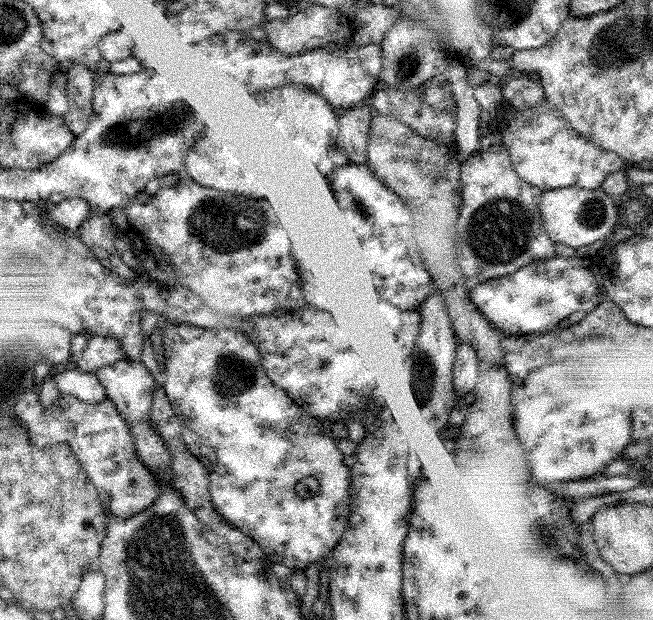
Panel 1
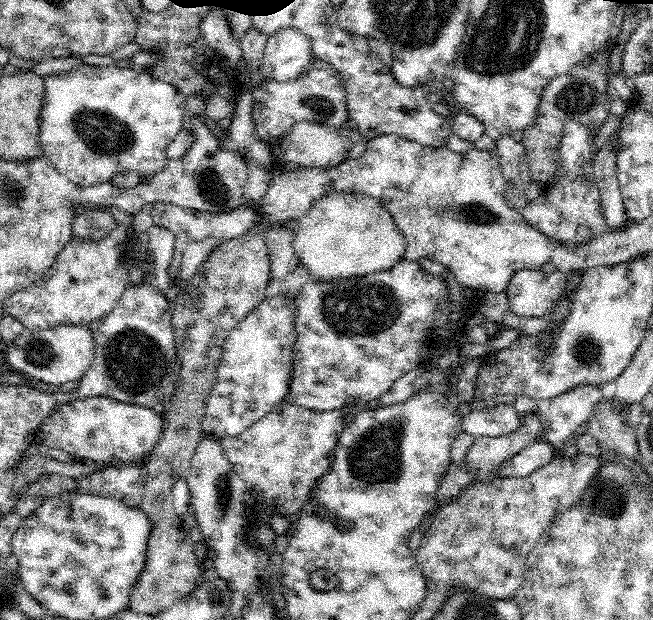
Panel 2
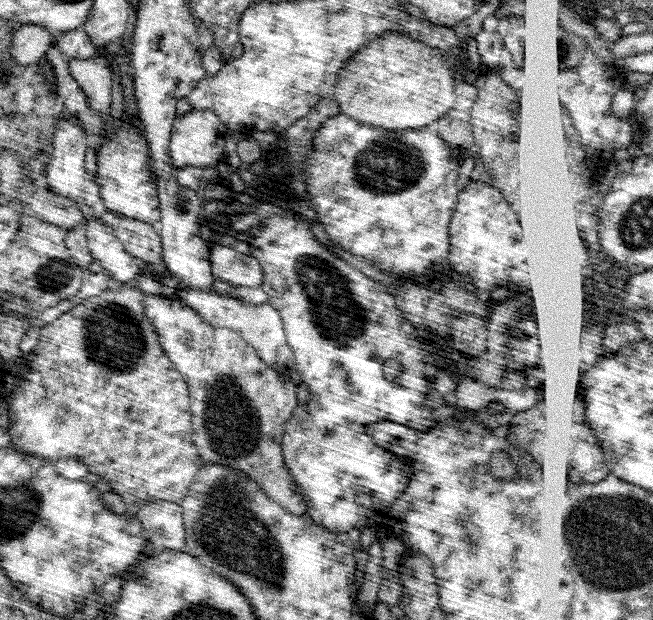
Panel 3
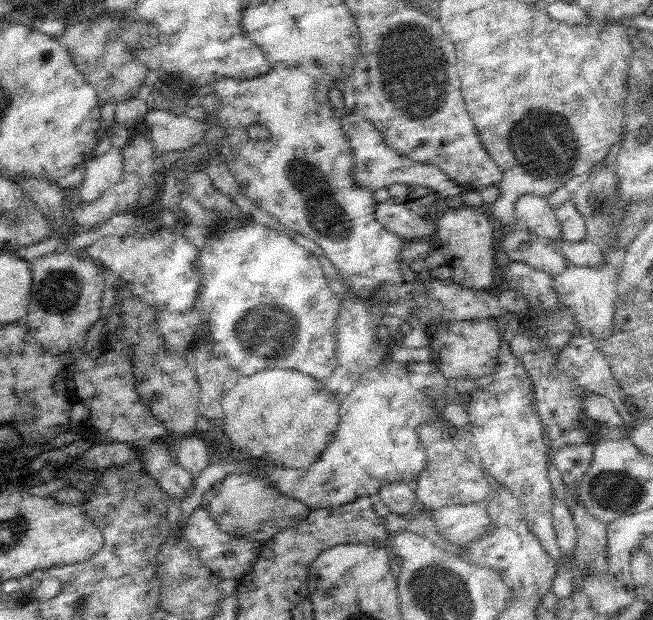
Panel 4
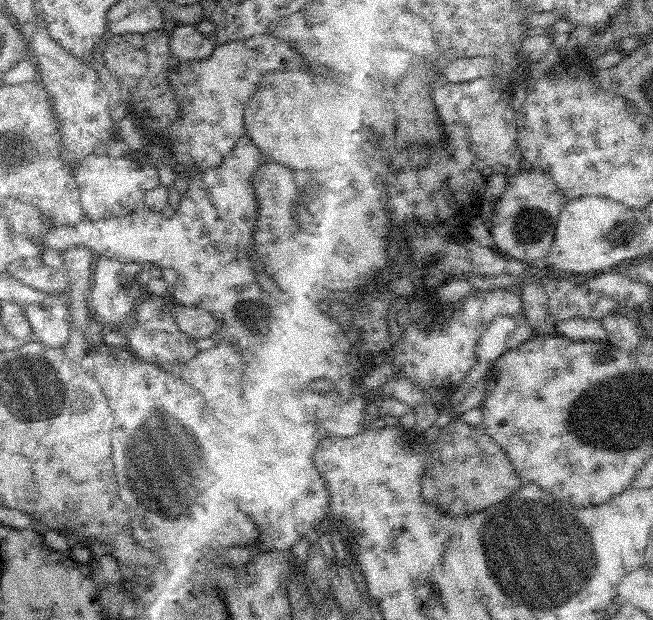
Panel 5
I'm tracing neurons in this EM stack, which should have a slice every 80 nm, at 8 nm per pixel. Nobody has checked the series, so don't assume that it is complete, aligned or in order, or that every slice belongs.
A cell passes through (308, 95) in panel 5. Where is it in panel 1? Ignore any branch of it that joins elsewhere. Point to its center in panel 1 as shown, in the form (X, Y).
(289, 127)

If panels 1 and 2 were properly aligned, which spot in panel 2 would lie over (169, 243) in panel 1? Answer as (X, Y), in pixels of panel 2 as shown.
(432, 326)

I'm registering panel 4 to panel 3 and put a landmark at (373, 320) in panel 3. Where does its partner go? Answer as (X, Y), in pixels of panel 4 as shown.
(274, 175)

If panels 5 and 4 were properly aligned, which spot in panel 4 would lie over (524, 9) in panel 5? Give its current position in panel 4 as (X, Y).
(69, 513)

